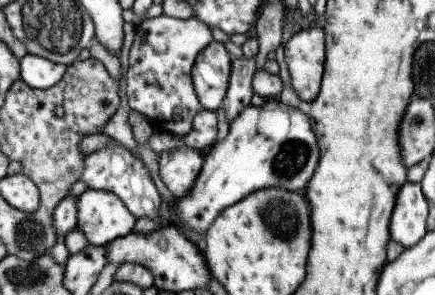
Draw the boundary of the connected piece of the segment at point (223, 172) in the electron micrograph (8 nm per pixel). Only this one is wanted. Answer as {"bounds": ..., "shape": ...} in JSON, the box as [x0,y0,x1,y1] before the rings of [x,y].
{"bounds":[174,97,319,233],"shape":[[[276,97],[261,106],[244,107],[229,124],[227,135],[211,145],[188,194],[174,201],[176,221],[205,233],[215,216],[247,194],[267,187],[302,191],[315,169],[319,148],[308,114],[285,106]]]}

